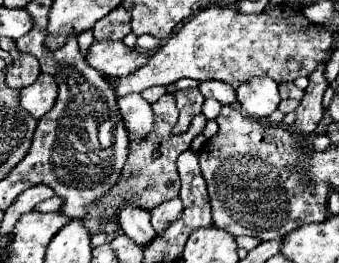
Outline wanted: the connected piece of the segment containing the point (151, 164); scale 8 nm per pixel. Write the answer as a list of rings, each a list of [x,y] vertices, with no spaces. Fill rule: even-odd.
[[[164,94],[158,102],[152,104],[152,110],[156,114],[156,126],[154,126],[154,132],[148,134],[142,142],[138,144],[130,144],[130,152],[128,152],[128,160],[122,168],[122,174],[120,174],[120,180],[116,184],[116,188],[112,190],[110,196],[102,198],[102,202],[96,202],[94,206],[90,206],[90,214],[88,218],[84,218],[84,226],[90,230],[90,234],[94,232],[114,232],[118,230],[118,222],[102,222],[102,218],[106,214],[114,214],[118,216],[120,208],[122,208],[122,202],[124,198],[132,200],[136,206],[140,208],[146,208],[146,210],[152,210],[154,206],[162,204],[164,200],[170,200],[174,196],[178,196],[180,192],[180,178],[178,178],[178,172],[176,172],[176,158],[188,150],[190,142],[194,136],[198,136],[206,124],[206,116],[204,114],[198,114],[190,128],[182,134],[172,134],[176,122],[178,122],[178,108],[176,108],[176,100],[172,94]]]

